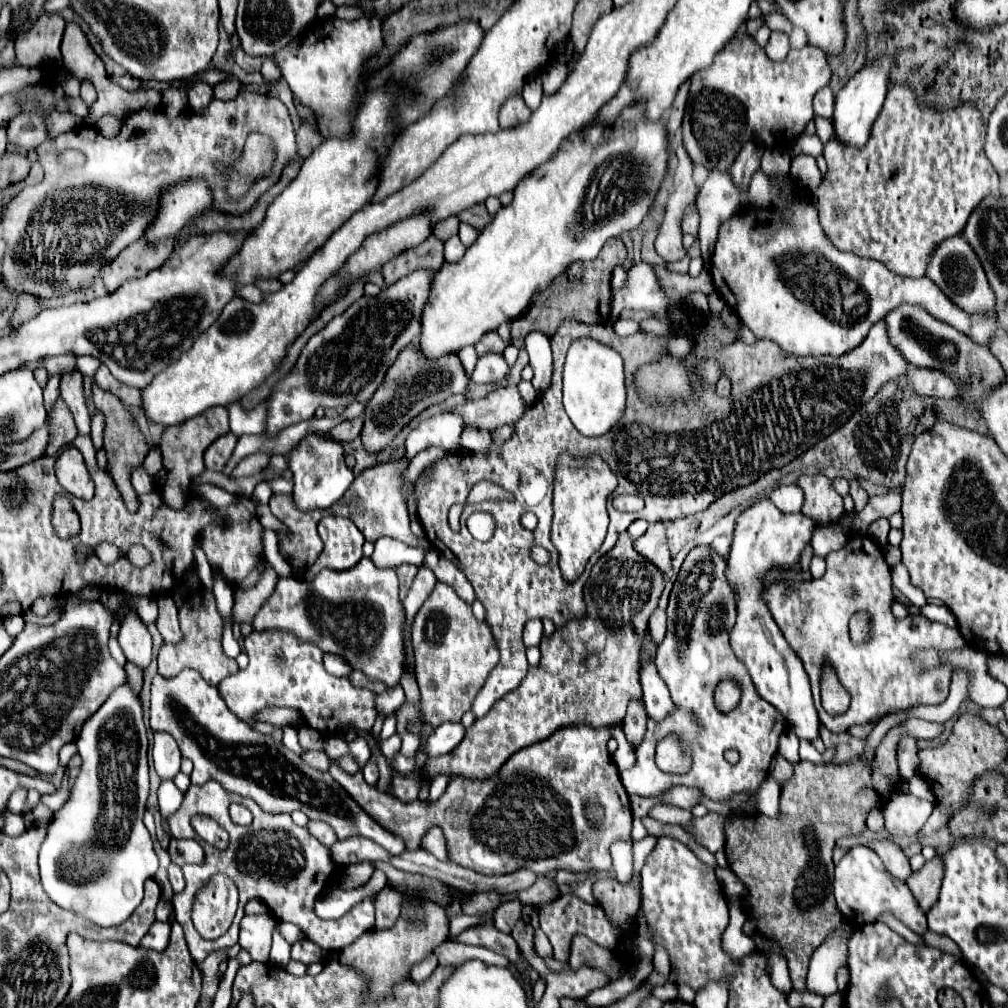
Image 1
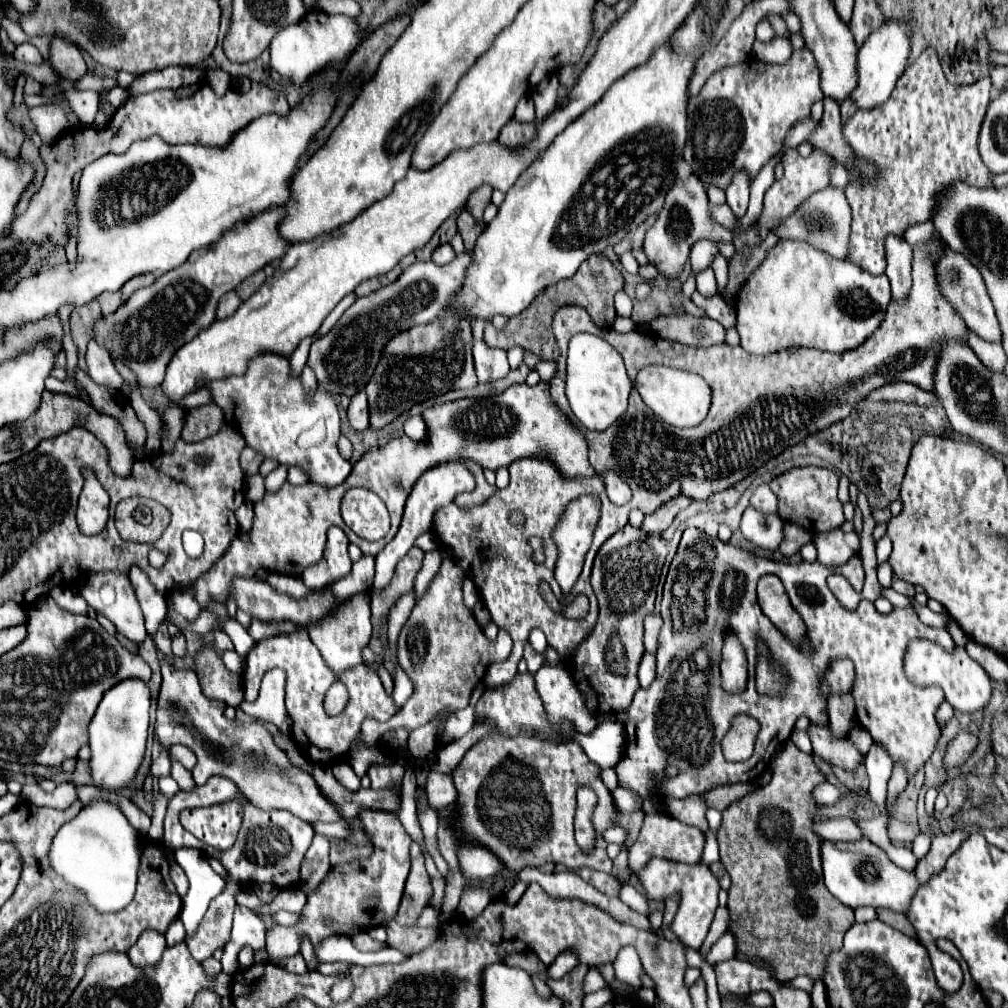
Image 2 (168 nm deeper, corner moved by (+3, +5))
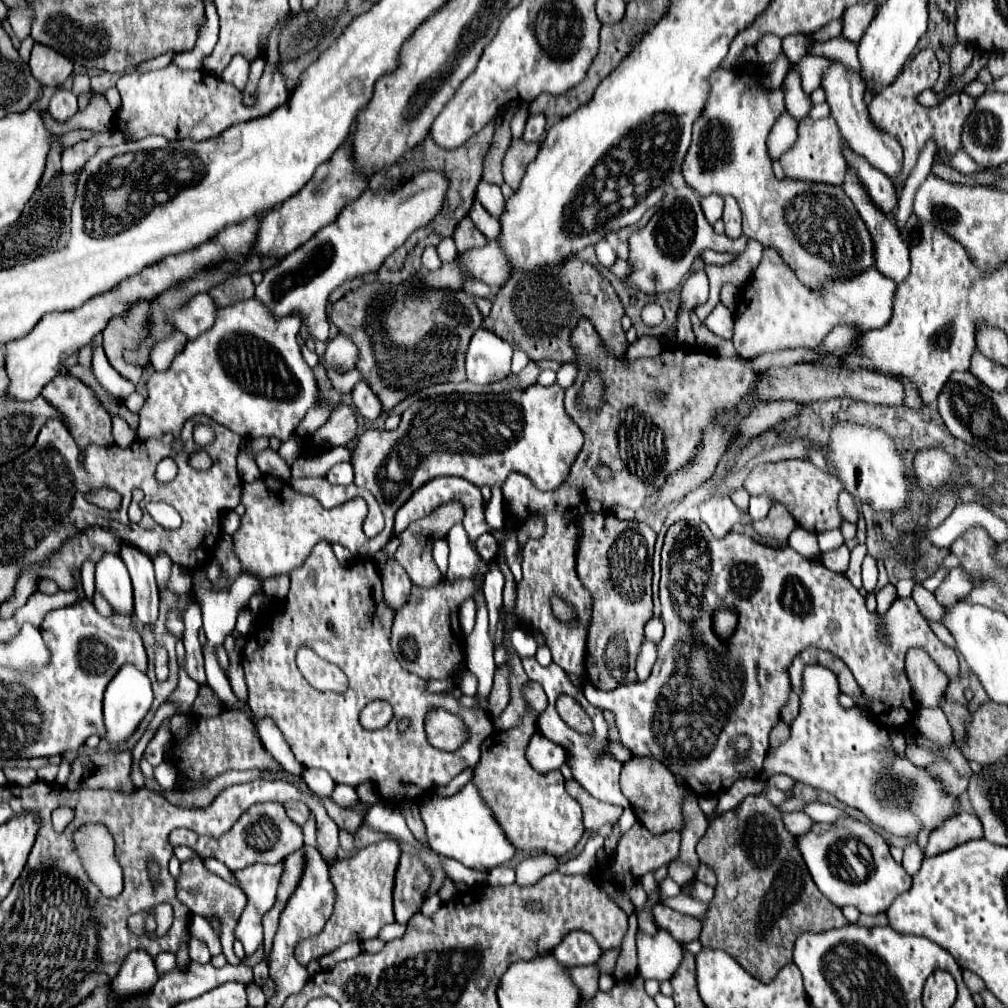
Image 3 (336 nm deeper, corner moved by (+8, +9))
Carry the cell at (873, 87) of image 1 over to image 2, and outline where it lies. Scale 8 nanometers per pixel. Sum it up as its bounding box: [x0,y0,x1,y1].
[850,21,910,109]

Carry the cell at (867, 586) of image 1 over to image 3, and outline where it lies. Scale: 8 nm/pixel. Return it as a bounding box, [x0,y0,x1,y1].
[583,521,959,795]

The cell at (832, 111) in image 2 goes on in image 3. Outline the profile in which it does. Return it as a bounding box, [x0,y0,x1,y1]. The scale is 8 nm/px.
[843,147,899,213]

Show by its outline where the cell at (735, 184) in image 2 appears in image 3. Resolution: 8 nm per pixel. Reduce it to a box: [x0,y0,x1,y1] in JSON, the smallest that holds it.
[723,197,741,239]

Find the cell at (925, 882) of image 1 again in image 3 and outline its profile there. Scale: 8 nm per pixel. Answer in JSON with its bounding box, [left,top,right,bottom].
[925,811,983,857]

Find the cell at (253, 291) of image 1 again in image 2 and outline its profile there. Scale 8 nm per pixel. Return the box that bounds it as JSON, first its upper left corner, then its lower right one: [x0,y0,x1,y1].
[216,291,242,319]

